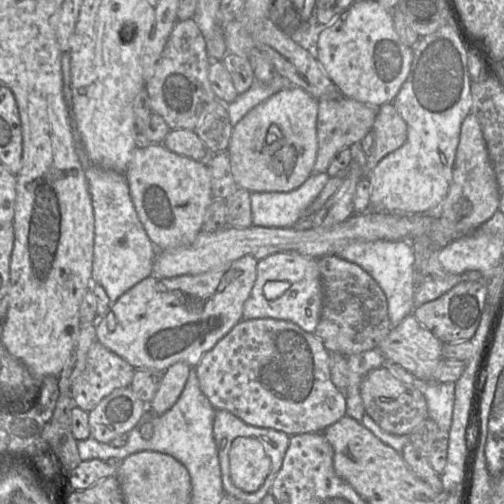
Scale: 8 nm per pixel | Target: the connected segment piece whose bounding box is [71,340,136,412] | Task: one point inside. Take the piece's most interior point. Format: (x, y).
(105, 371)

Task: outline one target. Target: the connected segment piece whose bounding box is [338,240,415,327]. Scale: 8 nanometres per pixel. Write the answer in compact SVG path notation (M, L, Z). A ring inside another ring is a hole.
M358 241L344 248L339 257L357 264L365 270L383 290L391 326L397 326L406 316L413 313L415 256L411 244L406 241Z

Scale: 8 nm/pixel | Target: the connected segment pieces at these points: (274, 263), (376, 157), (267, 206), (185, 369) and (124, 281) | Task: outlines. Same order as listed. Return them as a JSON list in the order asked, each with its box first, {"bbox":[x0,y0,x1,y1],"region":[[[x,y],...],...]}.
[{"bbox":[242,252,323,333],"region":[[[278,252],[258,261],[257,278],[246,300],[242,319],[272,318],[293,322],[313,333],[319,323],[323,292],[318,260],[296,252]]]},{"bbox":[365,103,407,177],"region":[[[393,103],[377,108],[371,132],[374,135],[375,151],[366,158],[365,177],[369,176],[382,158],[400,148],[407,140],[407,125]]]},{"bbox":[251,173,330,228],"region":[[[327,173],[312,174],[301,186],[290,192],[251,192],[253,225],[266,228],[291,228],[304,218],[305,211],[319,196],[330,176]]]},{"bbox":[146,361,191,415],"region":[[[182,361],[165,370],[153,399],[146,405],[146,410],[152,411],[155,415],[162,415],[167,412],[180,397],[190,370],[191,366]]]},{"bbox":[85,165,160,306],"region":[[[91,165],[85,174],[95,218],[92,282],[99,283],[104,288],[111,306],[137,283],[153,275],[154,260],[160,250],[155,247],[138,217],[125,173]]]}]

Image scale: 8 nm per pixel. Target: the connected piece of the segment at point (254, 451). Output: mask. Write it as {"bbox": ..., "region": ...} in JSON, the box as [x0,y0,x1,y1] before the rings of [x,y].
{"bbox":[229,437,271,493],"region":[[[239,437],[229,451],[229,466],[233,485],[243,492],[253,493],[263,485],[271,462],[256,438]]]}

